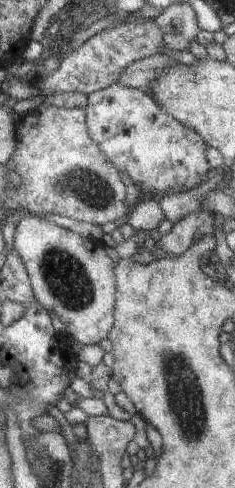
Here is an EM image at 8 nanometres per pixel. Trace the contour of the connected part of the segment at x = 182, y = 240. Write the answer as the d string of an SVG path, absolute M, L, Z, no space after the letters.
M202 209L181 219L173 225L171 233L162 236L158 242L159 253L167 256L181 255L200 237L213 236L213 216L214 214L210 215L207 209Z

